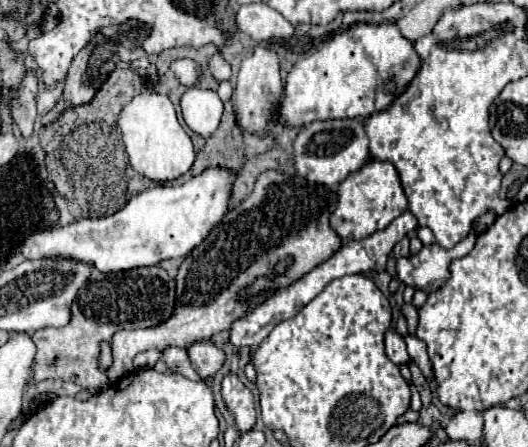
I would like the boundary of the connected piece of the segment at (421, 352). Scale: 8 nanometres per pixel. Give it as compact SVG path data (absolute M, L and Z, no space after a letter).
M411 335L405 337L405 343L407 343L407 351L411 355L411 361L415 361L415 365L419 365L419 369L423 371L425 377L433 379L433 369L431 369L431 361L429 361L425 343L419 341L417 337L411 337Z

